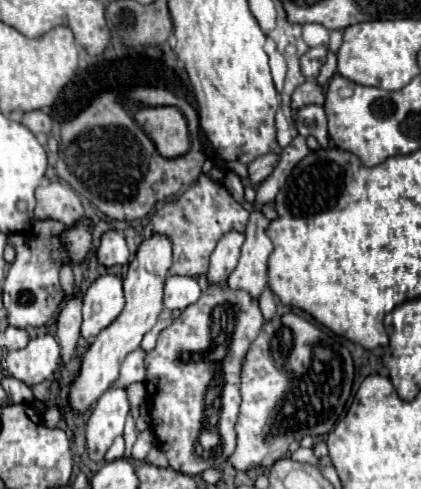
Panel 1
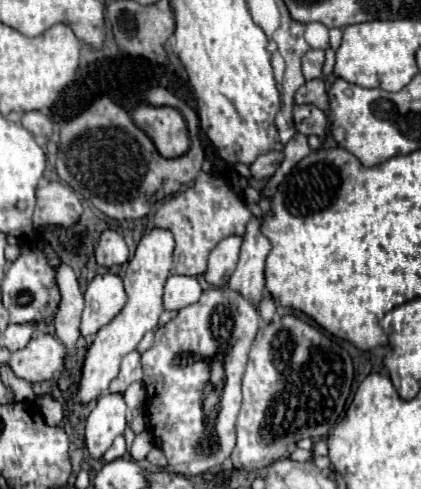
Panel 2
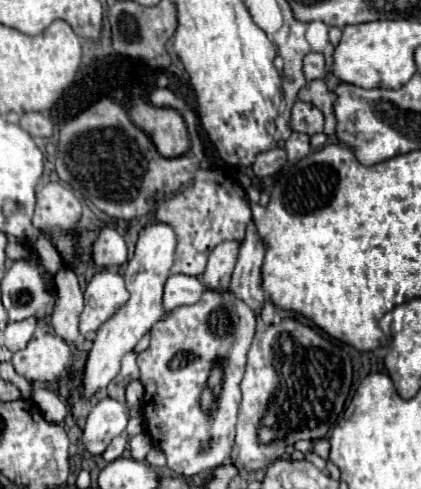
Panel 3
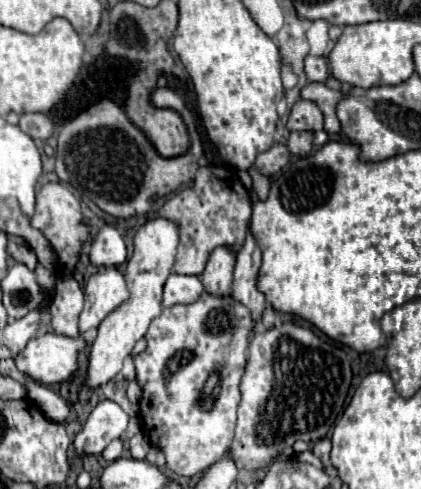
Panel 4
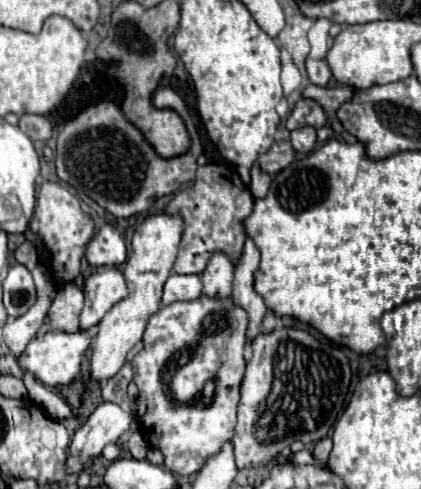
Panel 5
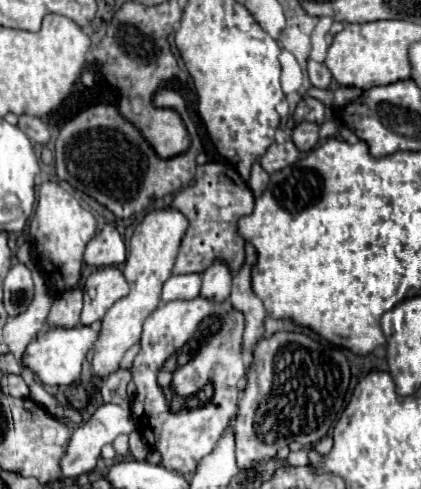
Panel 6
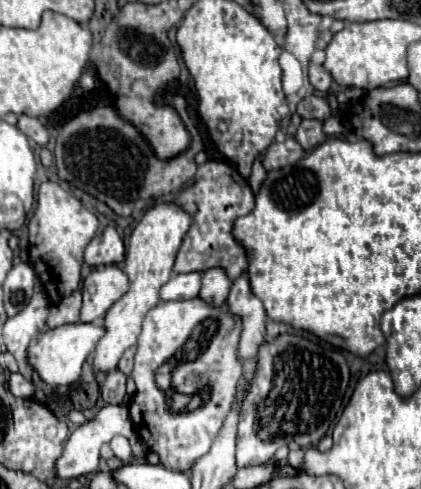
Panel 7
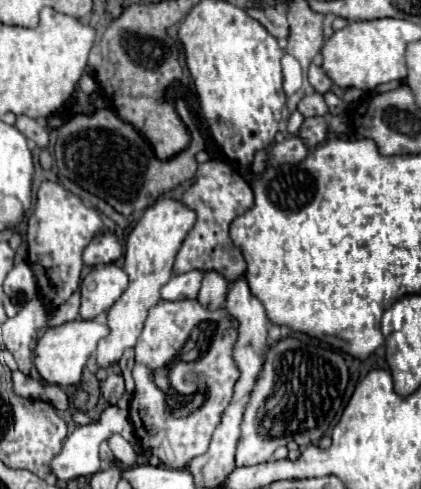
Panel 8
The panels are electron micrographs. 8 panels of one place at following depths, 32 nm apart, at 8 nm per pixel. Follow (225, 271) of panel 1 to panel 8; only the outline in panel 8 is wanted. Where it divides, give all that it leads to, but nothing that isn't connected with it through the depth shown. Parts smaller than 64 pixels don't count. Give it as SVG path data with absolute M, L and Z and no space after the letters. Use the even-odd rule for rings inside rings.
M204 272L198 300L204 306L216 310L216 308L224 306L226 294L228 294L228 280L224 280L224 276L220 276L220 272Z

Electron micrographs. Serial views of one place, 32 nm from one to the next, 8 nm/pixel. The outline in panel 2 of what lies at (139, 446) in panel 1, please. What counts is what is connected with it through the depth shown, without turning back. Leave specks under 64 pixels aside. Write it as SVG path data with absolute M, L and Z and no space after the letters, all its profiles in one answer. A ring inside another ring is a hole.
M144 430L144 432L140 432L140 434L136 436L136 440L134 440L134 444L132 444L132 450L130 450L130 456L132 456L136 462L140 462L140 460L146 458L146 454L150 452L150 448L152 448L152 434L150 434L148 430Z

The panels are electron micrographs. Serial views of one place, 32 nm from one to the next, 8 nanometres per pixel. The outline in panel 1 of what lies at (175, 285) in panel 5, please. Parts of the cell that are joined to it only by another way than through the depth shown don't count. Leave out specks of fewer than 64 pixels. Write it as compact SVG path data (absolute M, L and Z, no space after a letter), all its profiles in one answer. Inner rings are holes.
M168 276L164 284L164 308L184 310L200 298L200 286L194 278Z

